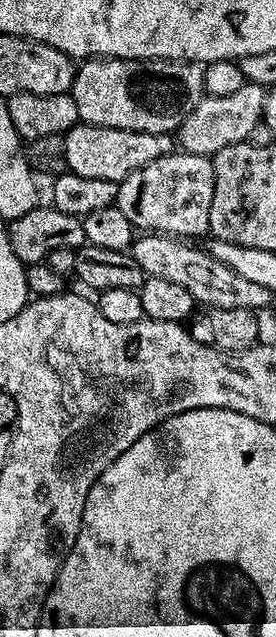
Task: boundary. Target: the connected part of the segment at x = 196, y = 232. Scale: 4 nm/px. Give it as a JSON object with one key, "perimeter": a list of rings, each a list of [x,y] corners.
{"perimeter":[[[174,151],[131,171],[117,186],[116,204],[127,219],[131,219],[134,230],[163,233],[178,239],[197,239],[209,233],[211,219],[211,195],[215,191],[213,162],[203,155]]]}

